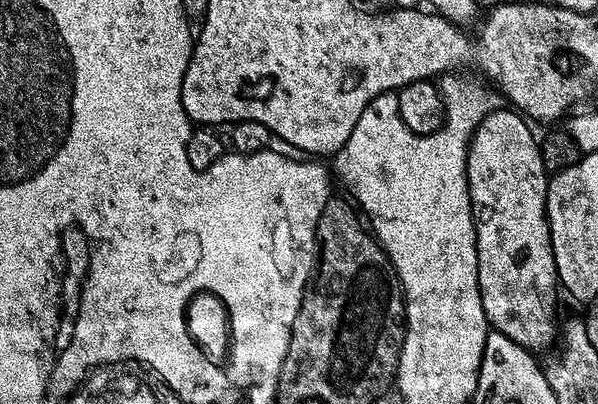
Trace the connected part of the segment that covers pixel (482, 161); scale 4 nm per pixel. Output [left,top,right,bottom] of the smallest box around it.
[466,110,558,350]

